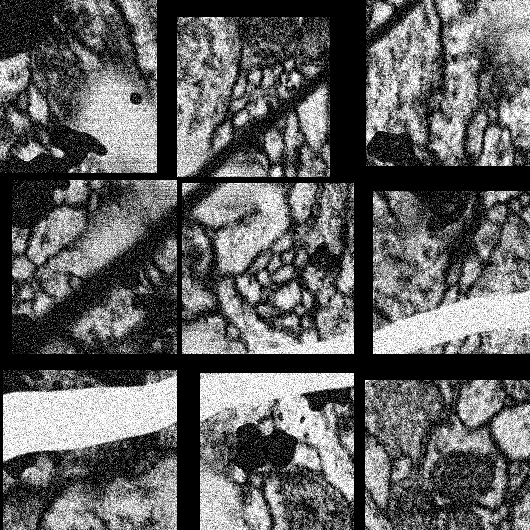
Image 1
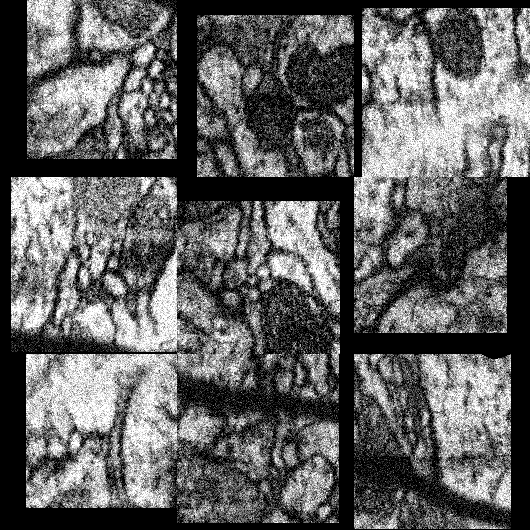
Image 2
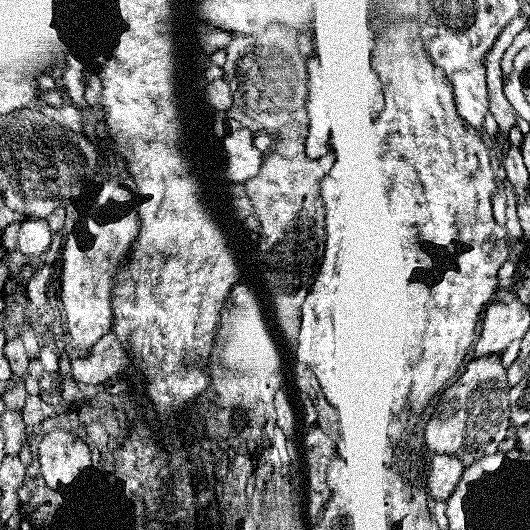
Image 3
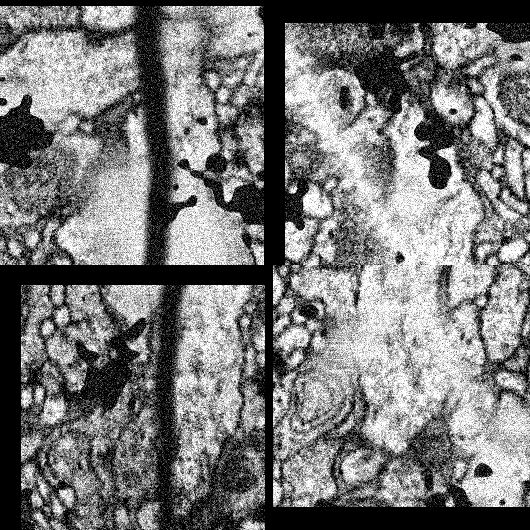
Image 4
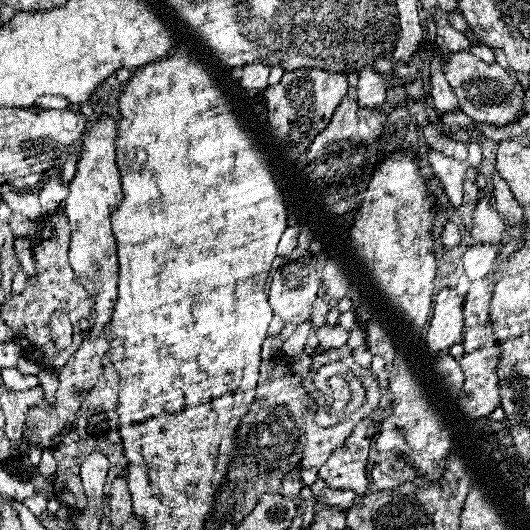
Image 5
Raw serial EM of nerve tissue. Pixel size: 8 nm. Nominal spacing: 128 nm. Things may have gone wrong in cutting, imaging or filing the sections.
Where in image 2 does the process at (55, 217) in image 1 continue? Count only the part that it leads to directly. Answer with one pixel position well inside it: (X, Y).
(32, 361)

